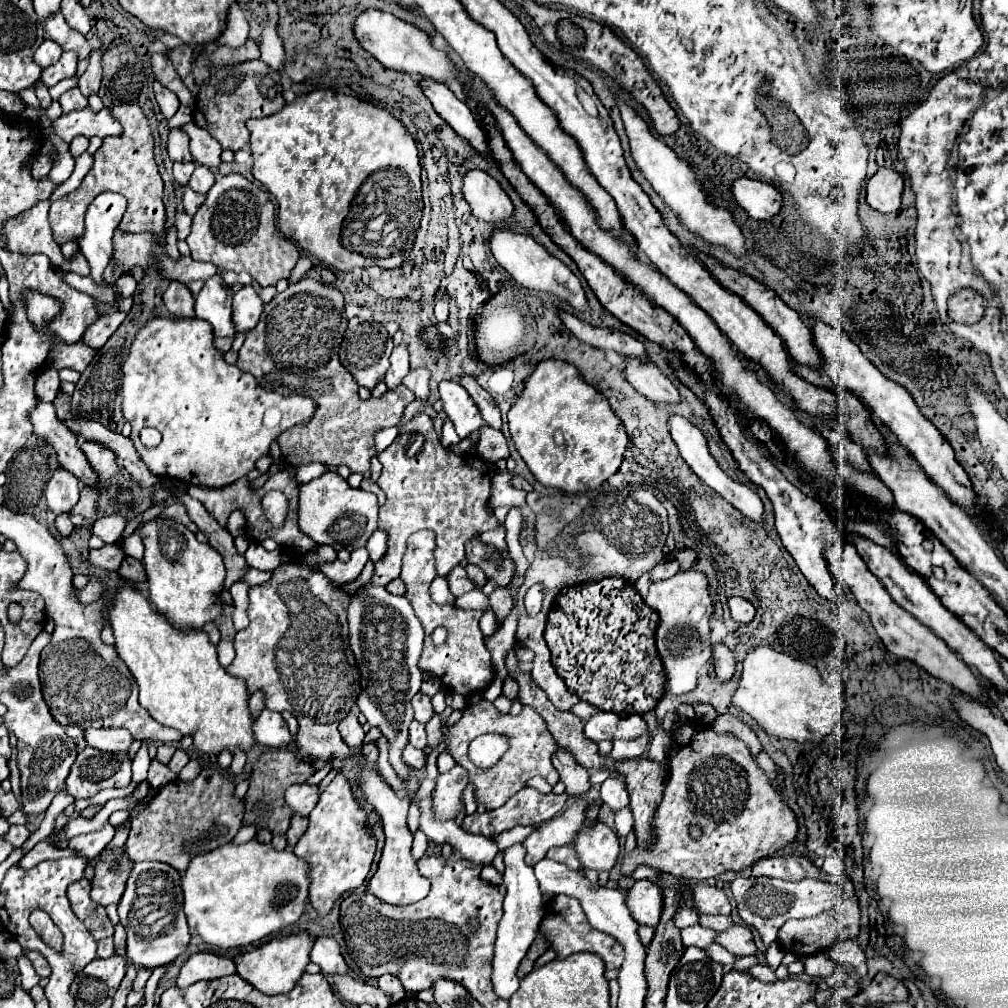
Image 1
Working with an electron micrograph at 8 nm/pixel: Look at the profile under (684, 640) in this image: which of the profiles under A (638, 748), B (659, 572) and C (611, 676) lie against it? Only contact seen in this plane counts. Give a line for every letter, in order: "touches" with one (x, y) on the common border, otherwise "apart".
A: apart
B: touches (665, 578)
C: touches (655, 640)

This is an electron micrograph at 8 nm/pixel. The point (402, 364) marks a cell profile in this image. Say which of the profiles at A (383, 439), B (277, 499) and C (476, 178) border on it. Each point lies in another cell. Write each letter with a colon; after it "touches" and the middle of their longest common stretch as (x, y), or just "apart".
A: apart
B: apart
C: apart

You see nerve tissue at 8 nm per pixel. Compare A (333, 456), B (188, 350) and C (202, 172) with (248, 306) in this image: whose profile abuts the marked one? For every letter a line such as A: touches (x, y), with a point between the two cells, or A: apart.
A: touches (258, 320)
B: apart
C: apart

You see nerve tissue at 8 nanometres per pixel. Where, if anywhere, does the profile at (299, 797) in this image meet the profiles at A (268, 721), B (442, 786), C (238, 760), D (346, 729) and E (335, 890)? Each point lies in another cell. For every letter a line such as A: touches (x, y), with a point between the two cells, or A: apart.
A: apart
B: apart
C: apart
D: apart
E: touches (315, 805)

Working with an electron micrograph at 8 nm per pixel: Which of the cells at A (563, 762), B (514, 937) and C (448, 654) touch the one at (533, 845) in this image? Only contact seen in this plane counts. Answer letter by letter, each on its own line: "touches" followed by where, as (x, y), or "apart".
A: touches (578, 797)
B: touches (525, 855)
C: apart

